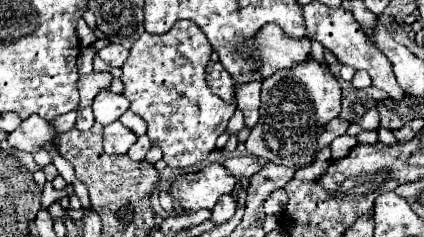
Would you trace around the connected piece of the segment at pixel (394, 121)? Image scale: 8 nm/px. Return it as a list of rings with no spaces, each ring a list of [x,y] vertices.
[[[378,102],[378,112],[380,112],[380,126],[388,130],[400,130],[404,126],[404,120],[396,112],[388,110],[382,102]]]

